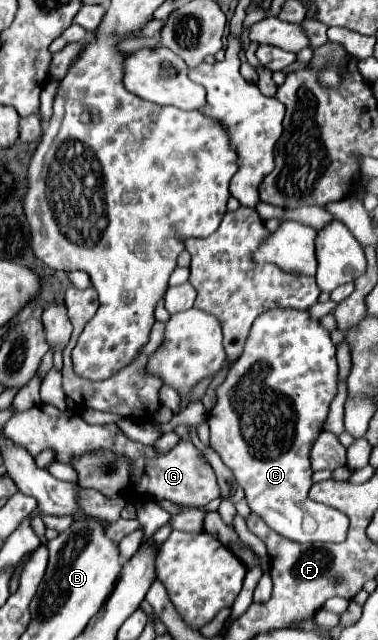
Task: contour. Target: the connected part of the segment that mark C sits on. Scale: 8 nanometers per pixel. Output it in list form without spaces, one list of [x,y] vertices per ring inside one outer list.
[[[291,307],[269,309],[255,319],[241,357],[231,365],[225,381],[217,387],[217,405],[211,409],[207,419],[211,429],[211,447],[233,471],[237,483],[245,491],[251,511],[275,533],[291,541],[303,541],[303,535],[311,535],[311,543],[339,543],[347,537],[347,517],[337,509],[315,503],[307,497],[313,485],[309,451],[315,437],[323,431],[331,401],[337,393],[337,375],[335,345],[319,321],[311,319],[307,311]]]

